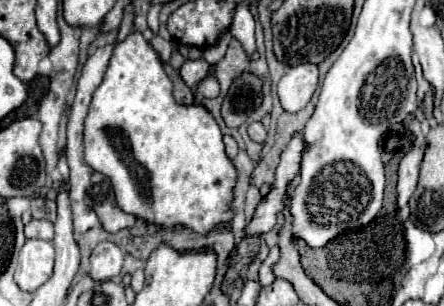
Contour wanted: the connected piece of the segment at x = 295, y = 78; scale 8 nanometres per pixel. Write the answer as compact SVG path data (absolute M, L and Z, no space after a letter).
M303 64L289 68L289 72L279 80L277 92L285 112L299 112L311 100L317 88L317 66Z

